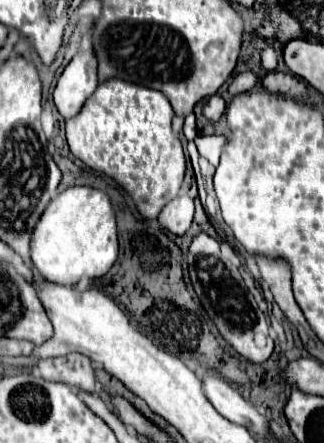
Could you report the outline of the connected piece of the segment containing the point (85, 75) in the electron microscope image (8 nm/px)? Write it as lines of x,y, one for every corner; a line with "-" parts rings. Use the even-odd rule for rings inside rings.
93,48
77,52
63,70
53,92
59,114
65,118
75,116
77,110
81,110
81,106
85,104
85,100
93,94
97,84
97,58
93,54

